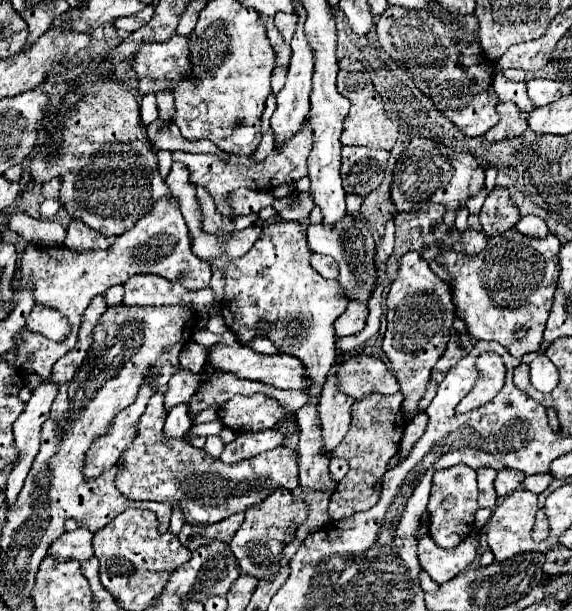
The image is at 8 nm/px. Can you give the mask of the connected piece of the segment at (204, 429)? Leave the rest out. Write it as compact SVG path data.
M218 420L210 422L210 424L194 424L194 426L190 428L190 432L184 436L184 440L190 440L190 438L194 438L194 436L212 436L212 434L220 434L222 428L224 428L224 426L222 426Z

